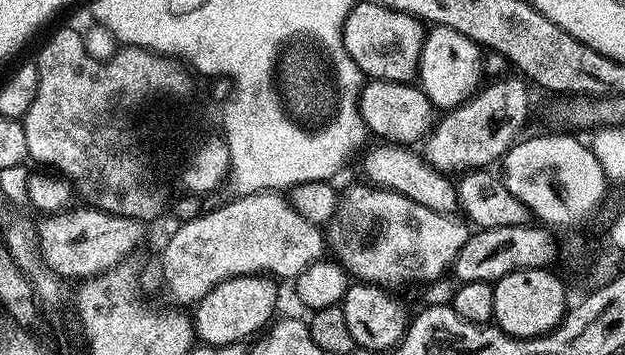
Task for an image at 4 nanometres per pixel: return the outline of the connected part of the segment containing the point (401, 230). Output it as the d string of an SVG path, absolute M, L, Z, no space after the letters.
M364 186L342 190L337 200L337 208L328 221L327 247L337 262L349 272L354 280L372 283L386 289L405 287L408 283L428 285L442 278L452 268L459 249L463 249L463 245L469 240L470 228L460 218L457 220L457 217L440 215L427 209L427 205L415 205L415 201L389 191L386 187Z

